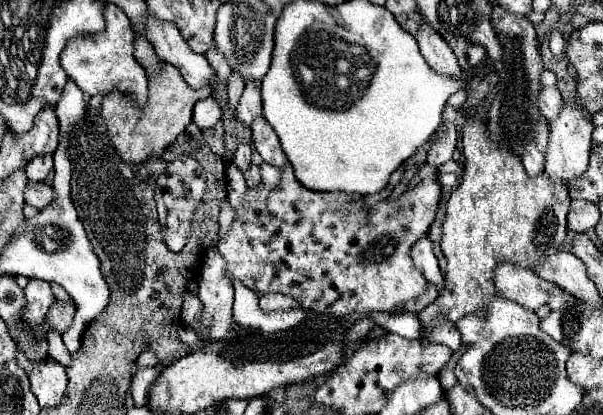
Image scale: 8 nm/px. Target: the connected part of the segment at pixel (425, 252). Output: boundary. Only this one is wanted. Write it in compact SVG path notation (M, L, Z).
M422 236L414 246L412 246L412 252L410 252L412 260L414 260L414 266L418 270L422 270L422 274L426 276L428 282L436 284L440 290L444 286L444 276L440 274L440 268L438 268L438 260L432 252L432 242L428 236Z

